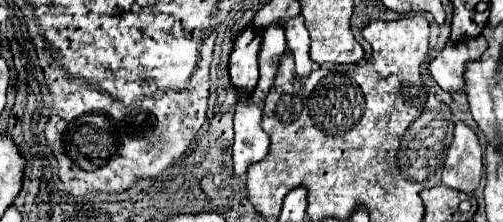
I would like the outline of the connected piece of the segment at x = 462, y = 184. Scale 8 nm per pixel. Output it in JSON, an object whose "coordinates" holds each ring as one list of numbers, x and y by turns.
{"coordinates":[[458,122,454,140,448,148,442,172,442,184,464,194,474,194,482,180,482,146,478,136,464,124]]}

